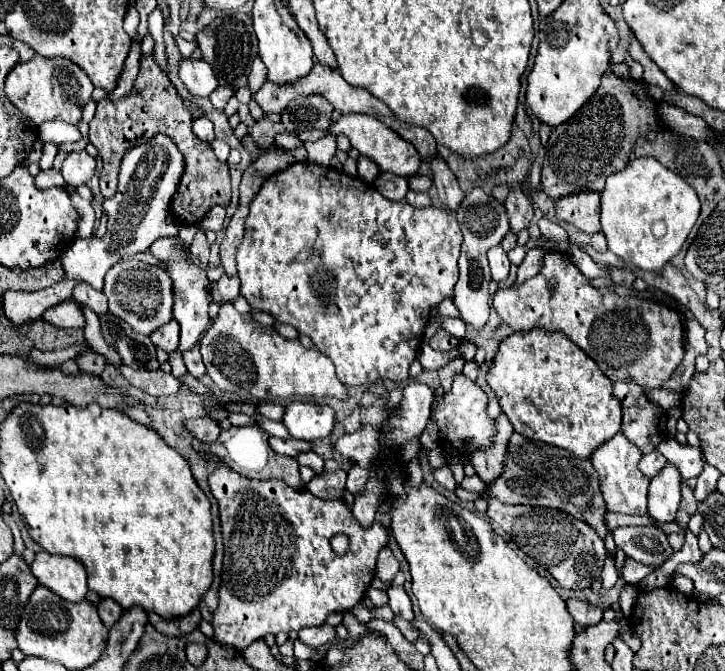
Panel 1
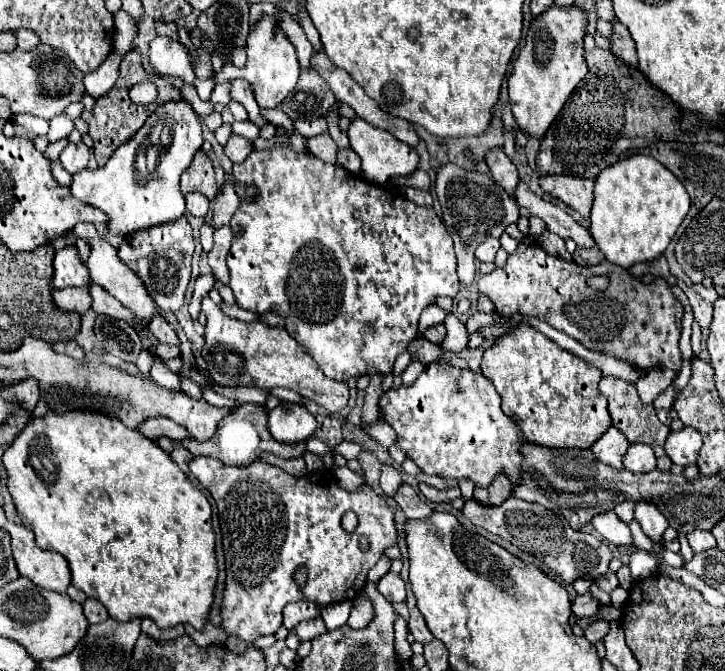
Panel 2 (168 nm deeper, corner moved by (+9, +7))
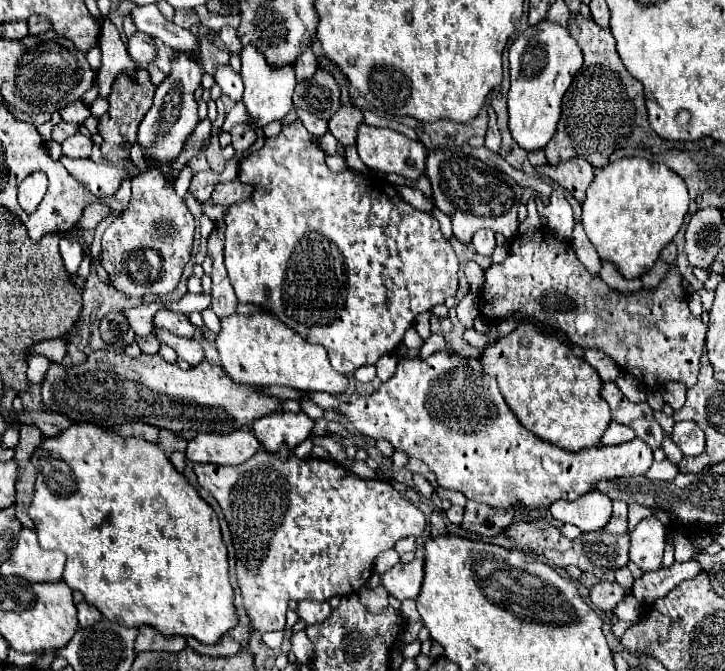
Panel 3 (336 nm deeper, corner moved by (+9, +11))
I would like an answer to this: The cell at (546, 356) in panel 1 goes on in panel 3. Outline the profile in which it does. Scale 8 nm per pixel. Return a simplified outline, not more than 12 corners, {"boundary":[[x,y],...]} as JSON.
{"boundary":[[520,324],[480,364],[534,436],[566,452],[610,424],[602,378]]}

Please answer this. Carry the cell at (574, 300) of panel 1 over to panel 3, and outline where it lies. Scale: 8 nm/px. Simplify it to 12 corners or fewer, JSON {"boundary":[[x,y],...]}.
{"boundary":[[548,230],[486,270],[488,320],[536,316],[644,388],[694,386],[706,326],[670,268],[618,292]]}

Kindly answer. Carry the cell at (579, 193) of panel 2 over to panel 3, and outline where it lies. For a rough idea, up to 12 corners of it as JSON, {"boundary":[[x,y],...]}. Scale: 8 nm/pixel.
{"boundary":[[582,158],[536,172],[584,202],[594,168]]}

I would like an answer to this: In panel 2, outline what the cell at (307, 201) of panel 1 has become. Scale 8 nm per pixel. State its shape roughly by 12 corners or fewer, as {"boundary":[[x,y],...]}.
{"boundary":[[290,144],[234,164],[230,288],[324,374],[458,294],[434,208]]}

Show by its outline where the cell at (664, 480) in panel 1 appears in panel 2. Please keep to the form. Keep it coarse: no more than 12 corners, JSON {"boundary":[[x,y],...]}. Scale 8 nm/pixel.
{"boundary":[[648,502],[636,504],[634,520],[652,542],[662,542],[668,520]]}

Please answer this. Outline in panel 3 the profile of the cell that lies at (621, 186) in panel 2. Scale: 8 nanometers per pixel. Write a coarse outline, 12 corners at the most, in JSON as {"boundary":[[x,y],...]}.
{"boundary":[[660,162],[596,170],[582,204],[600,258],[638,278],[688,212]]}

